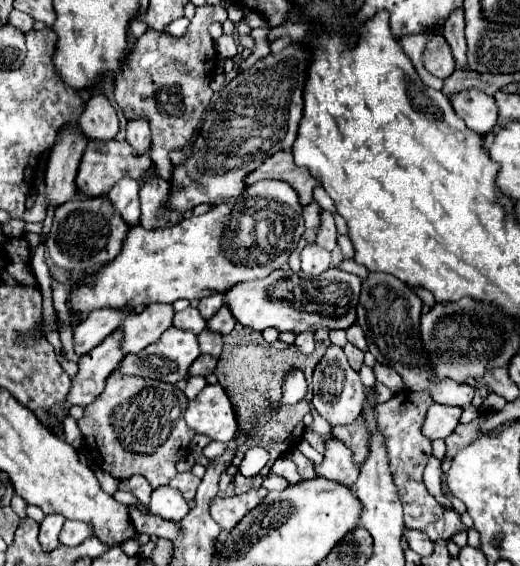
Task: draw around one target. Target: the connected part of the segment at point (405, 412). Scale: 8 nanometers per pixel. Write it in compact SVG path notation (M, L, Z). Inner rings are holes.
M400 391L385 403L376 405L376 420L380 431L386 435L386 447L390 453L390 471L398 487L400 499L404 503L404 525L408 529L418 529L426 533L432 541L450 539L458 531L466 531L466 525L460 521L460 515L452 509L440 505L422 481L424 467L432 457L432 441L422 435L422 421L426 419L426 409L434 403L430 393Z

